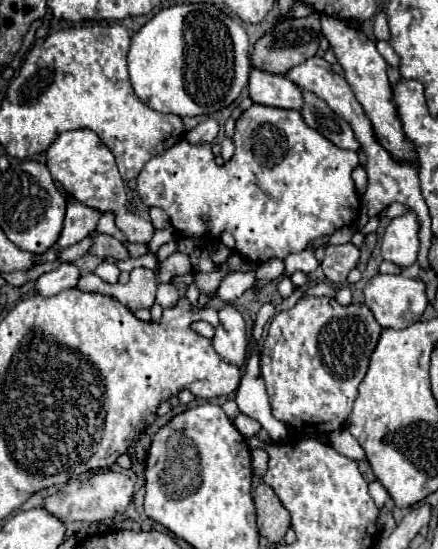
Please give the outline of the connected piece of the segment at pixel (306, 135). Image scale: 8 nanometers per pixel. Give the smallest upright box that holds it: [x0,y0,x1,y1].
[136,104,360,264]

